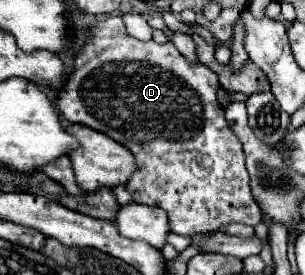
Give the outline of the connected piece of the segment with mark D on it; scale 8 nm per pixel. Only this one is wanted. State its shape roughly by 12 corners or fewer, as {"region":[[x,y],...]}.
{"region":[[121,16],[57,108],[129,148],[175,234],[261,222],[219,82]]}

